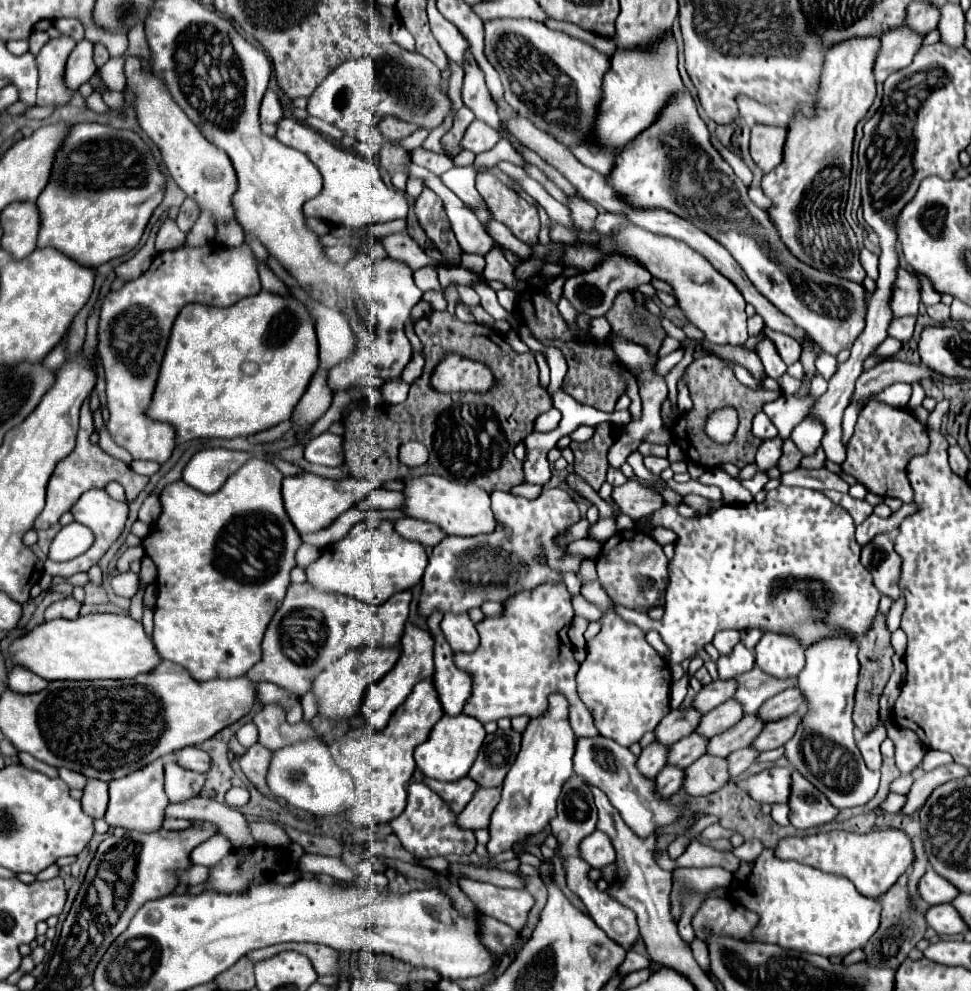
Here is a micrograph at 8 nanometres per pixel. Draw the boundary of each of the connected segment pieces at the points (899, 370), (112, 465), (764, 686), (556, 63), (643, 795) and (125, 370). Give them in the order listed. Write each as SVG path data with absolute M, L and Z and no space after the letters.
M885 360L881 364L877 364L875 368L871 370L865 370L859 378L857 378L857 384L855 384L855 392L851 396L851 402L869 402L873 396L877 396L883 388L895 384L895 382L915 382L915 380L923 380L923 378L941 378L945 380L943 376L939 376L937 372L925 368L925 366L915 366L915 364L905 364L905 362L899 362L899 360Z
M89 400L83 402L81 406L81 422L79 422L79 436L77 436L77 446L75 450L63 458L49 484L47 484L47 504L43 508L43 512L37 516L35 520L35 530L39 528L49 528L49 526L55 526L59 522L59 518L79 500L81 494L85 494L87 490L91 488L105 488L109 482L119 482L123 488L125 488L125 494L127 494L127 500L133 502L137 498L137 494L145 488L145 484L149 482L147 476L141 476L141 474L135 474L131 470L131 466L127 466L125 462L113 458L111 454L107 454L105 450L99 448L99 444L91 444L89 436L95 432L95 426L93 426L93 416L91 416L91 410L89 410Z
M757 666L751 672L745 672L735 678L737 680L737 690L733 694L733 700L741 704L745 714L753 714L769 696L775 696L777 692L795 686L797 680L769 680Z
M493 18L485 22L485 56L491 66L499 72L505 102L521 112L521 116L533 120L533 124L545 132L553 132L563 144L567 146L581 146L585 144L585 136L593 124L593 112L599 100L599 86L601 76L609 70L609 56L595 46L573 38L565 32L551 30L543 22L529 20L529 18Z
M593 736L593 738L579 738L577 740L573 766L575 766L575 772L581 774L591 786L597 786L599 790L603 790L609 796L611 804L619 810L625 824L637 836L651 836L651 834L655 834L657 826L681 820L685 816L685 810L669 804L667 800L655 798L653 782L645 780L637 772L635 760L637 760L637 756L627 752L627 748L623 748L615 740L605 738L605 736Z
M247 244L237 246L237 248L213 248L201 246L201 248L191 248L191 246L181 246L177 250L167 250L159 252L149 270L143 272L139 278L129 280L121 290L109 292L103 300L101 306L101 322L99 322L99 358L105 368L105 378L107 378L107 408L109 408L109 434L111 438L129 450L133 460L153 460L157 464L167 462L175 448L175 432L169 424L163 422L153 422L151 418L145 416L145 408L151 402L151 394L155 388L155 380L159 374L159 364L163 360L163 352L171 334L171 326L181 312L185 304L199 302L203 306L217 306L217 308L227 308L239 302L241 298L255 296L261 292L261 280L259 278L256 259Z

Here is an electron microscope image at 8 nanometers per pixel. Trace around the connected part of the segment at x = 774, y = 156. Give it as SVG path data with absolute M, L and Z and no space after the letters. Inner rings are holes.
M755 124L751 128L751 158L763 170L771 172L783 158L783 144L785 144L785 128L779 126L765 126Z

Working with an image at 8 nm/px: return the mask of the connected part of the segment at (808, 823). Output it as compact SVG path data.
M793 772L793 792L789 798L789 808L789 820L797 830L829 824L839 814L839 810L829 804L825 794L821 794L803 776L797 776L797 772Z

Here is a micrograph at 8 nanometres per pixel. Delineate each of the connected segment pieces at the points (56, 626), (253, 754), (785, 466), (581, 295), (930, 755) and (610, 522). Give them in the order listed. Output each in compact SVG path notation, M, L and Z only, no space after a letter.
M89 614L79 616L75 620L49 620L27 634L15 638L7 650L7 656L13 660L15 666L23 666L31 670L33 674L45 678L45 680L97 680L97 678L133 678L137 674L153 670L161 658L157 658L157 650L153 648L151 638L143 632L143 624L135 622L131 616L123 614Z
M257 742L239 758L239 766L241 766L243 774L257 786L257 790L261 790L265 796L273 798L265 786L265 774L267 774L269 760L271 760L271 752L263 744Z
M787 440L783 444L783 454L777 462L777 468L779 472L791 472L793 468L799 466L799 460L801 460L801 452L797 452L797 446L793 444L793 440Z
M613 256L613 260L605 260L605 264L599 264L597 268L593 268L591 272L583 272L583 274L575 274L569 276L563 284L563 298L569 300L569 304L579 312L579 314L587 314L587 316L605 316L611 306L613 300L623 292L633 292L635 288L639 288L641 284L647 284L653 276L649 276L649 272L645 272L645 268L641 268L641 264L633 264L633 260L617 260L617 256Z
M927 750L925 758L923 758L923 770L925 770L925 772L929 772L929 770L933 770L933 768L941 766L941 764L947 764L949 760L951 760L951 756L949 756L949 754L945 754L945 752Z
M599 518L595 524L589 526L589 536L587 536L587 538L605 542L605 540L609 540L615 532L617 532L617 526L615 526L615 520L613 520L613 518Z

